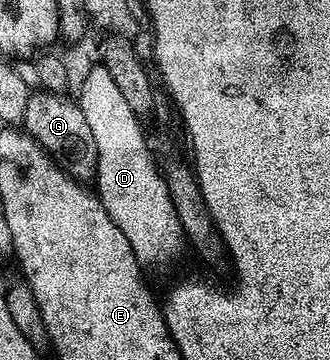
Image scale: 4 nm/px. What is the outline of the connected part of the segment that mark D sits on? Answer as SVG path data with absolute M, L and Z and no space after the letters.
M102 63L94 64L91 67L85 81L78 89L77 102L87 120L97 149L95 191L99 194L102 206L105 207L105 211L108 212L113 223L121 228L125 239L129 240L140 266L148 267L147 265L161 265L167 262L171 255L177 254L180 247L184 246L182 227L154 152L140 127L142 124L132 108L129 107L129 103L122 97L117 83L114 82Z

